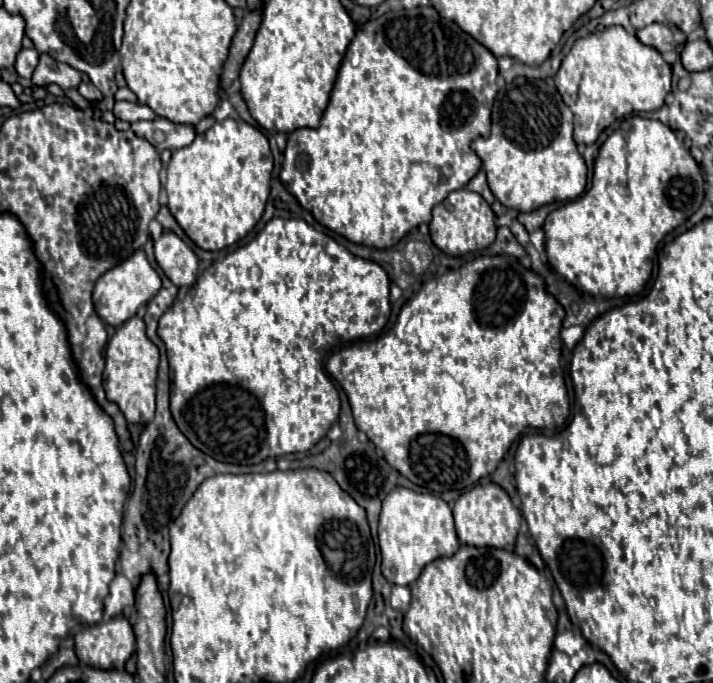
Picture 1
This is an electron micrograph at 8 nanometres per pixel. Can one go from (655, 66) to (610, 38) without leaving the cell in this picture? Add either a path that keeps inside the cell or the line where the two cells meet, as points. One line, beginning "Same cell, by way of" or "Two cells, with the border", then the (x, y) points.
Same cell, by way of (633, 48)

